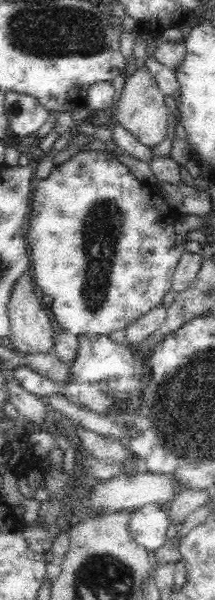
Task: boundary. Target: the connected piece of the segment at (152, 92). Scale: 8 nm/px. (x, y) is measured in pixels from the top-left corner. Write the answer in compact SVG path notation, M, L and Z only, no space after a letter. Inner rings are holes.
M146 65L136 70L126 80L126 86L118 105L120 126L123 126L123 129L127 130L139 143L153 149L167 139L170 114L164 102L164 95L160 92L157 83L155 83L155 78Z

